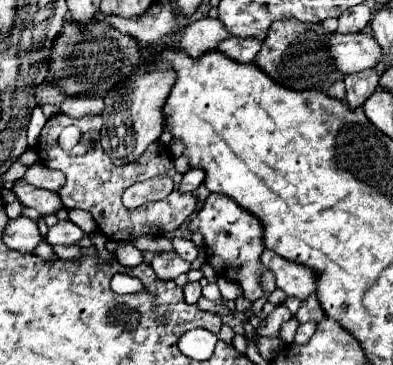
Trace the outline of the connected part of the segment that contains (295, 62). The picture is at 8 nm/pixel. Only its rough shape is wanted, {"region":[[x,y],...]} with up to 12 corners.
{"region":[[321,22],[271,24],[255,64],[293,90],[345,76]]}

